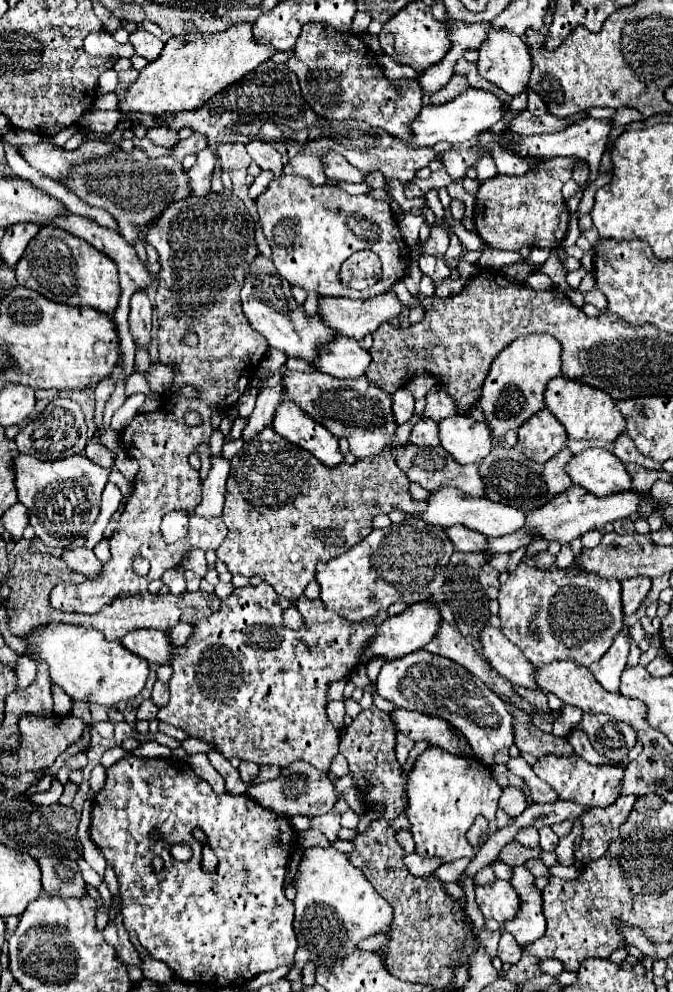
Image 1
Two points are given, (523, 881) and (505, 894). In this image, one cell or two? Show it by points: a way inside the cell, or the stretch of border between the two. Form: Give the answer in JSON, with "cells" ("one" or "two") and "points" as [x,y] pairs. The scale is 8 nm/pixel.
{"cells":"two","points":[[504,927],[505,922],[514,920],[517,917],[517,914],[519,913],[521,907],[521,897],[519,896],[517,889],[511,884],[510,881]]}

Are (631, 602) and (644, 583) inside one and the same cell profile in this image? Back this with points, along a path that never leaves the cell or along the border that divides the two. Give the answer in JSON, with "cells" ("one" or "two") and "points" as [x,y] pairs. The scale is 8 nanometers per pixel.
{"cells":"one","points":[[634,603]]}

